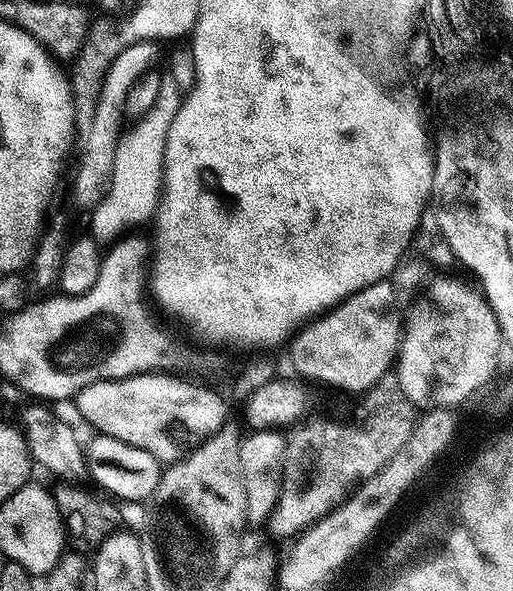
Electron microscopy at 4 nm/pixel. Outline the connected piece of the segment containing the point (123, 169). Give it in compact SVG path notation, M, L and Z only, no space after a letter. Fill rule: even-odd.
M171 78L165 80L159 85L158 97L152 109L143 117L145 126L135 136L124 139L114 162L114 173L107 196L90 213L89 234L102 246L114 243L128 230L136 229L133 227L156 215L164 189L166 140L183 99L178 85Z

